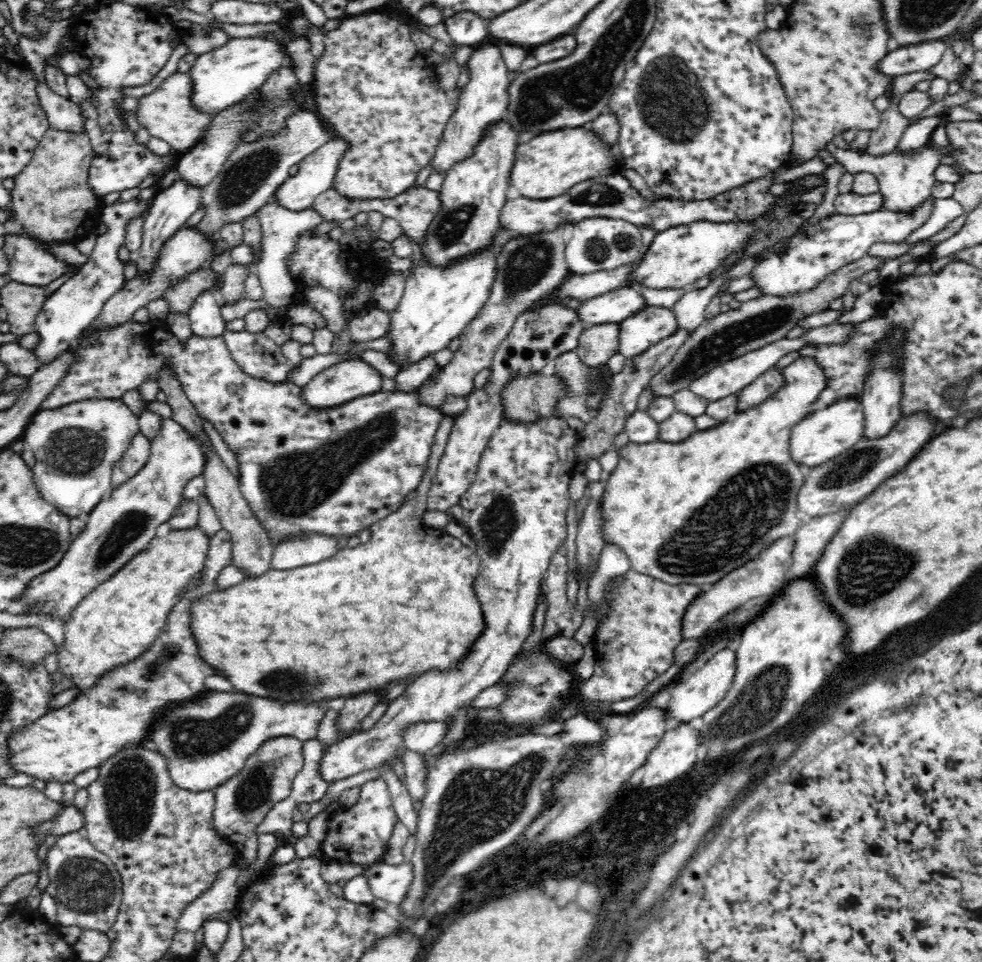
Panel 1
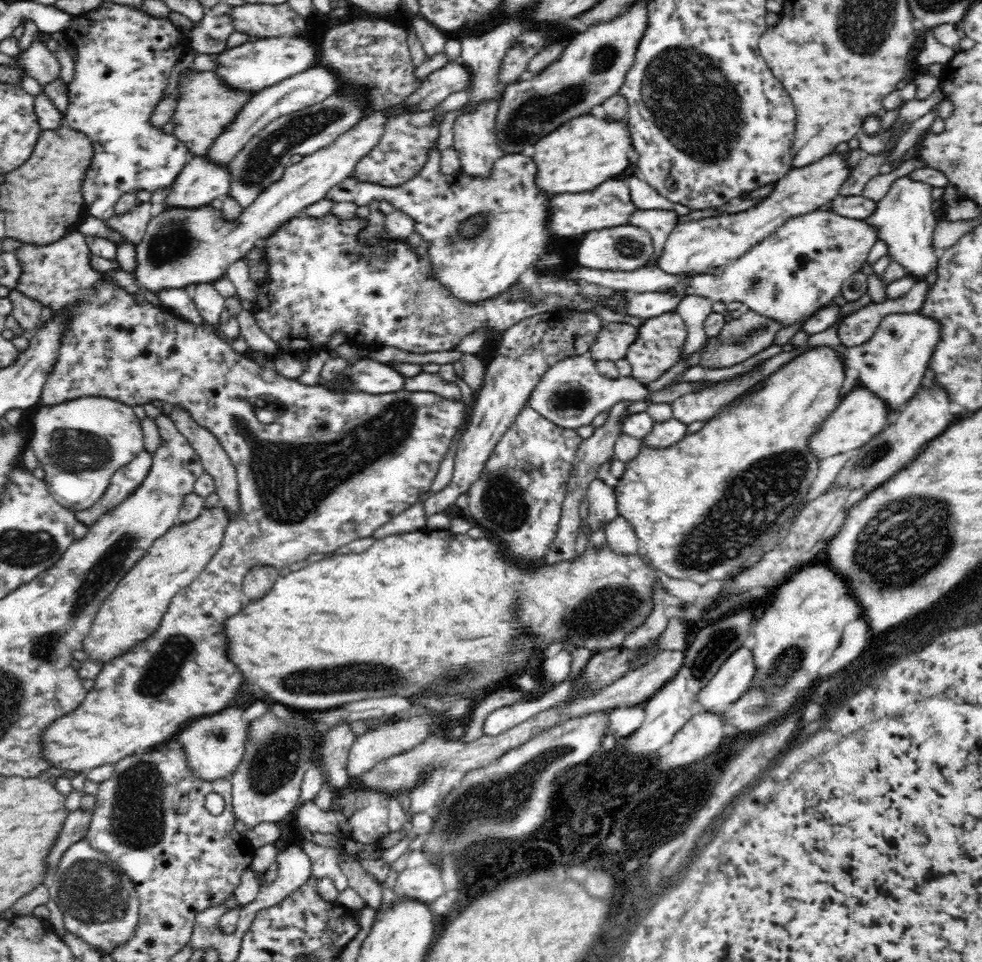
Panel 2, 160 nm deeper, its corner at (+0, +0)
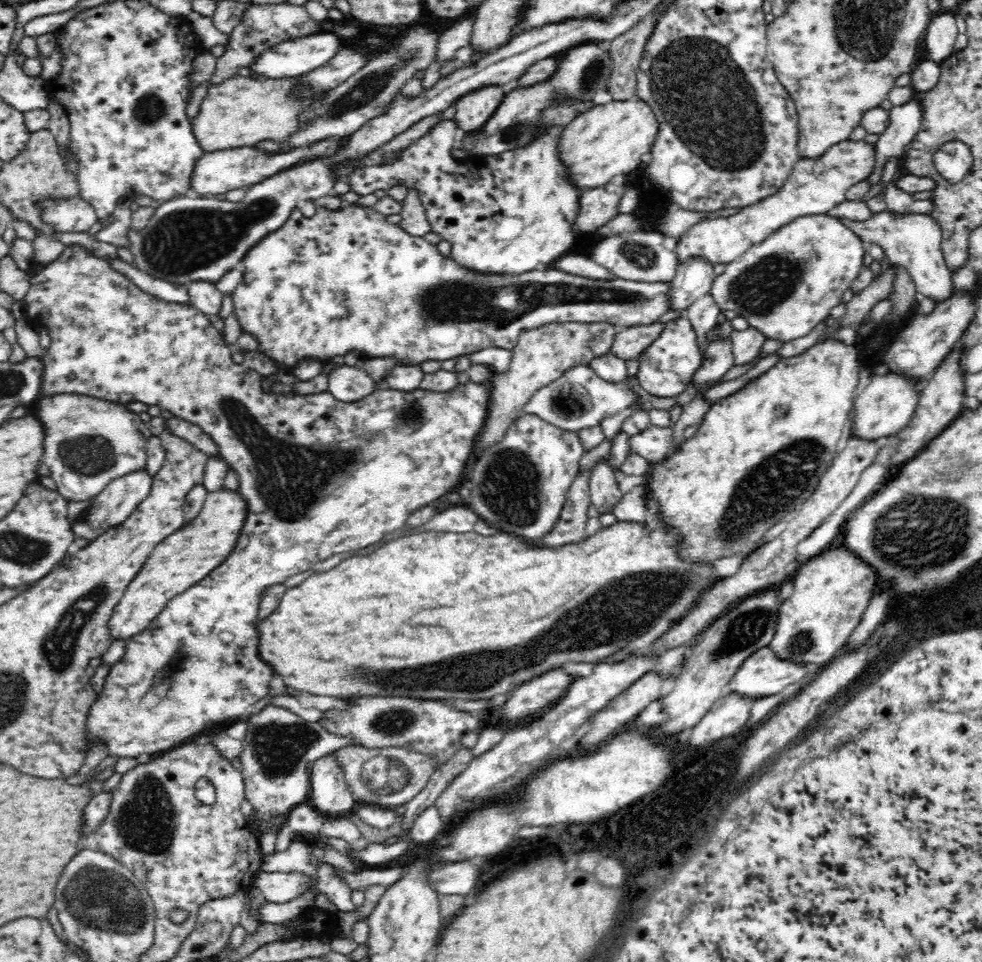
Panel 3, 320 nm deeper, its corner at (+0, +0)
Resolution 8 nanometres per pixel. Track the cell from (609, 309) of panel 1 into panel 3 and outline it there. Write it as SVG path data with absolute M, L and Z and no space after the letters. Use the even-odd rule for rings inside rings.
M692 257L680 263L678 274L672 280L670 299L674 310L687 310L690 304L710 293L715 270L706 258Z

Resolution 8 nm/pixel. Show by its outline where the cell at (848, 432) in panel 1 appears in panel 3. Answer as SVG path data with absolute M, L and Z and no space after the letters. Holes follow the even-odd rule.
M888 372L885 376L873 376L864 392L855 400L853 434L862 438L884 440L892 434L898 434L909 425L919 405L921 390L917 388L919 380L906 377L899 372Z

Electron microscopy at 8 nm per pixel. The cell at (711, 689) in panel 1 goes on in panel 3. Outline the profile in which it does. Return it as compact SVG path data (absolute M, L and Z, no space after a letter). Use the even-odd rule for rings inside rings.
M761 648L740 665L722 696L728 692L762 697L779 694L786 686L807 676L811 670L809 665L784 660L771 648Z

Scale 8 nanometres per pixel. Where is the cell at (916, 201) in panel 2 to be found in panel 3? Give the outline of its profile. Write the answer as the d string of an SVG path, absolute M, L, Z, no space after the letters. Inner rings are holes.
M886 210L873 213L864 222L846 218L841 218L841 221L867 245L872 243L880 245L892 261L892 266L899 265L906 268L922 298L932 299L935 304L952 298L954 294L953 276L950 269L946 267L942 254L942 231L940 225L930 215L910 214L898 217Z

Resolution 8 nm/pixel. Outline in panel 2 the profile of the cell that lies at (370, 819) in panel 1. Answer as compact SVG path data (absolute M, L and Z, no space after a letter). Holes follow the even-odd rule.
M370 789L355 793L356 810L349 818L350 838L360 844L379 845L380 839L389 833L390 796Z

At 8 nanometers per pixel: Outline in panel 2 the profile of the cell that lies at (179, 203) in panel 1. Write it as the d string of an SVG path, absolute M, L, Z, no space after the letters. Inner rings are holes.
M207 155L196 156L186 163L171 186L166 207L200 208L216 198L228 196L231 189L229 162L217 164Z

